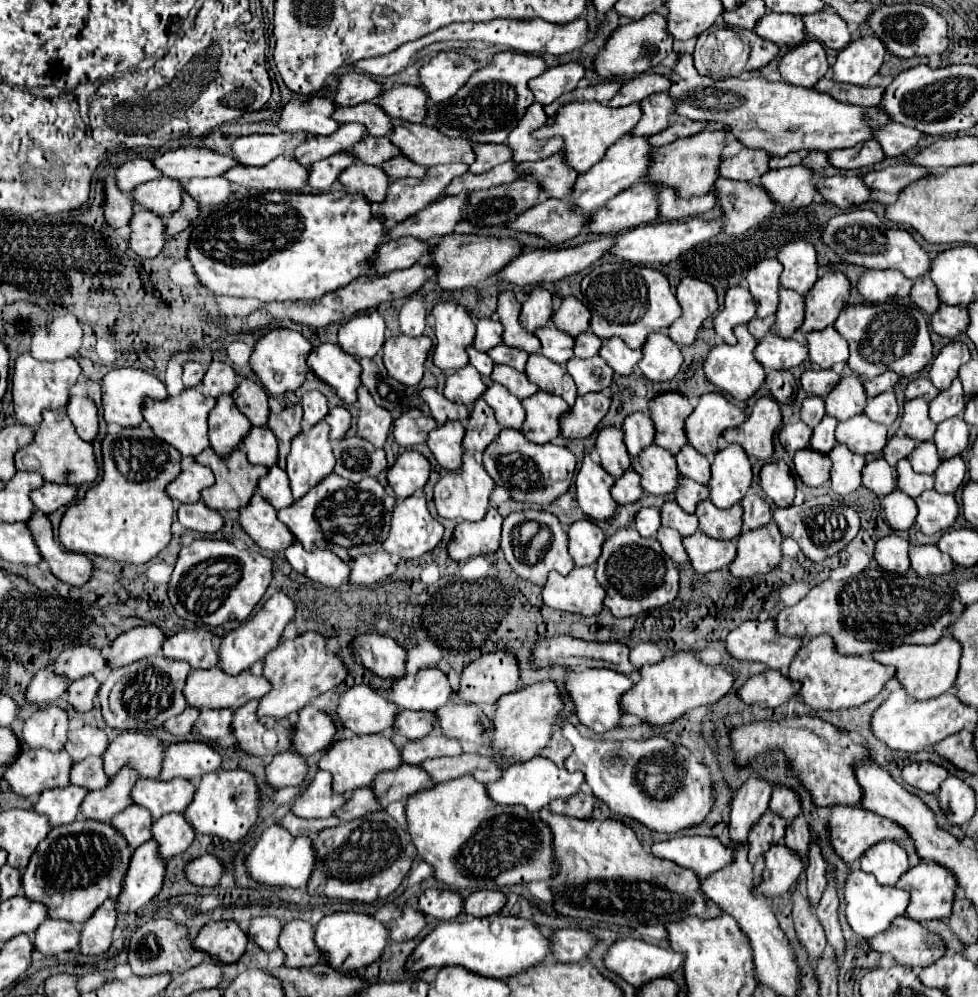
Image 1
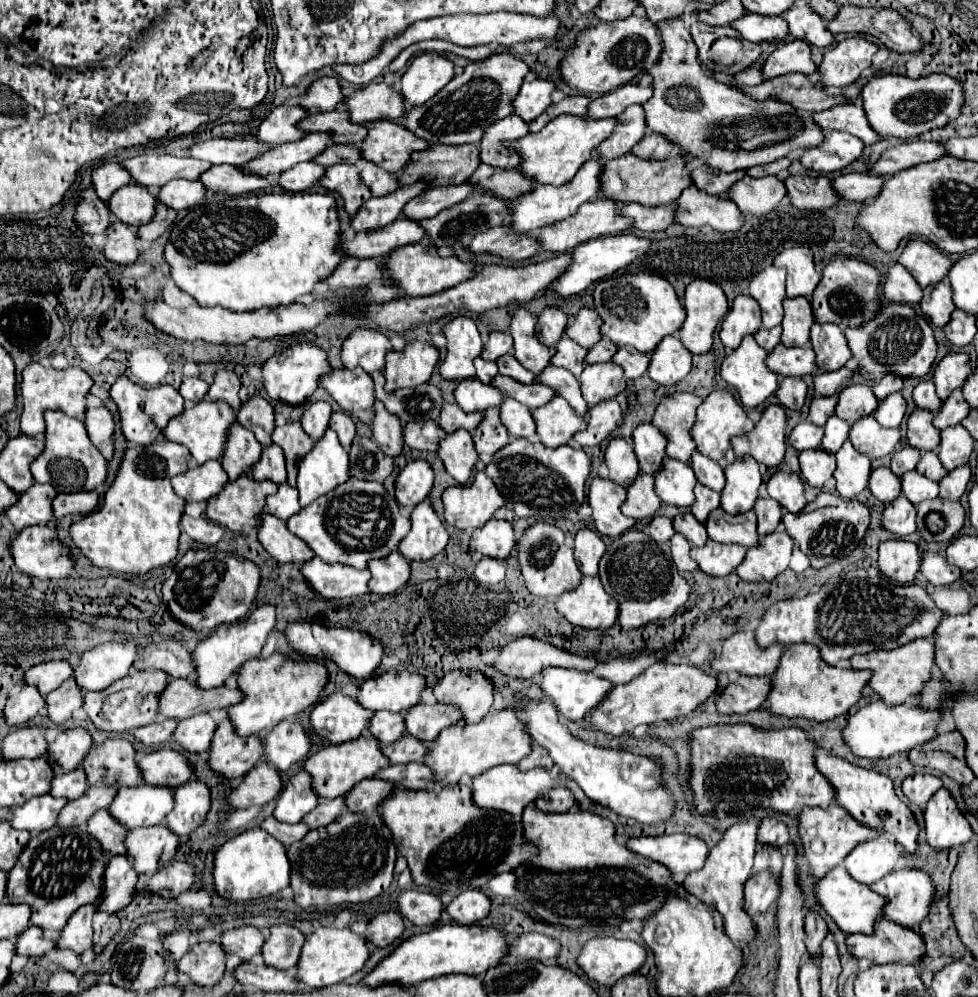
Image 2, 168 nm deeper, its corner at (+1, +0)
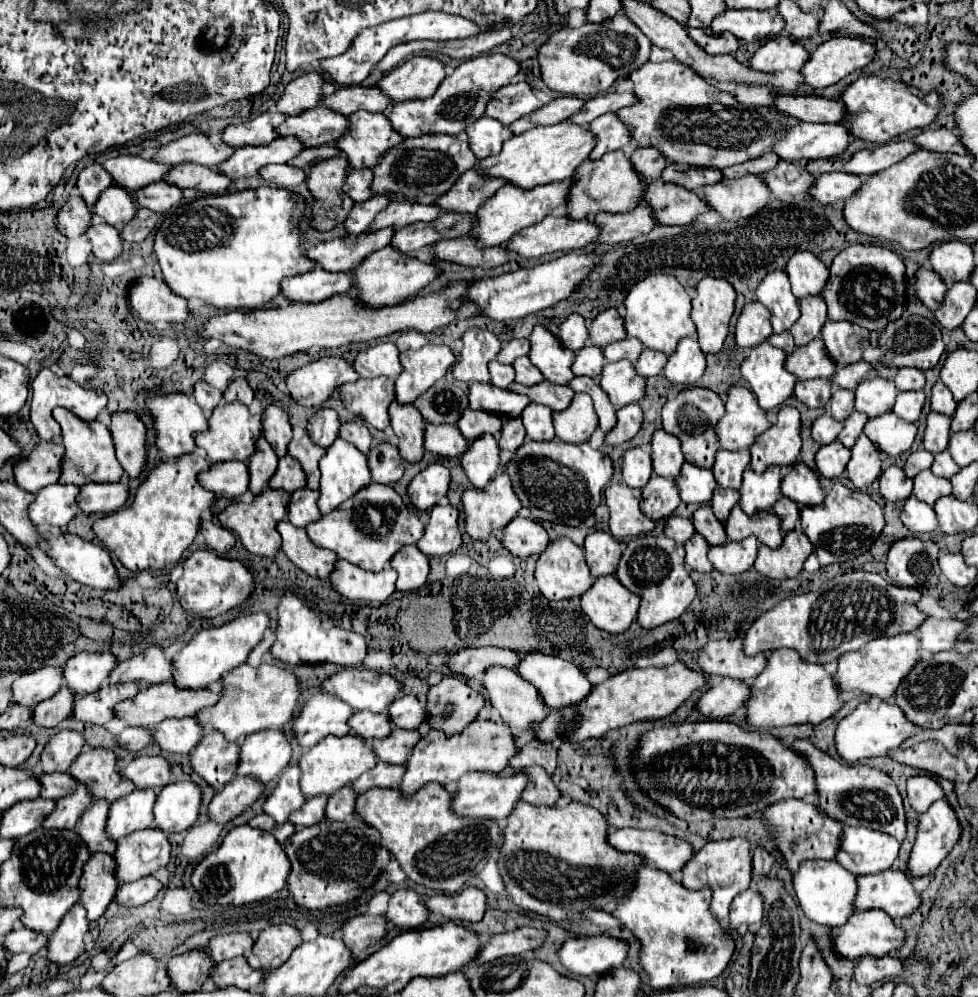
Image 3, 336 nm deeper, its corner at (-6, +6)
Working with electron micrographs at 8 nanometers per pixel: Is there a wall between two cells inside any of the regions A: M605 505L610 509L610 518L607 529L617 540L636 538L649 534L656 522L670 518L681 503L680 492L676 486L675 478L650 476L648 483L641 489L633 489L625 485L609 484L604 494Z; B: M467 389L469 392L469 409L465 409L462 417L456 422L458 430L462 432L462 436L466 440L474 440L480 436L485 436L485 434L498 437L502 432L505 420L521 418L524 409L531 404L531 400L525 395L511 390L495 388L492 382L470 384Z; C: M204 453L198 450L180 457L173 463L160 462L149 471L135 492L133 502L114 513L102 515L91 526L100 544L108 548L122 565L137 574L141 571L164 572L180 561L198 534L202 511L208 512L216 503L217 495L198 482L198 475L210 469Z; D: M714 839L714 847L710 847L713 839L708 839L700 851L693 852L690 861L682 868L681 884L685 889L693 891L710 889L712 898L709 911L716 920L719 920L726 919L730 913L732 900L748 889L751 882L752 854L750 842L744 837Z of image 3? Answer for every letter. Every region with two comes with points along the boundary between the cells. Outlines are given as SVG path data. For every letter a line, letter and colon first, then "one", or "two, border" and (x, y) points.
A: two, border (642, 490), (640, 508), (645, 514), (657, 521)
B: two, border (469, 408), (496, 413), (505, 419)
C: one
D: one

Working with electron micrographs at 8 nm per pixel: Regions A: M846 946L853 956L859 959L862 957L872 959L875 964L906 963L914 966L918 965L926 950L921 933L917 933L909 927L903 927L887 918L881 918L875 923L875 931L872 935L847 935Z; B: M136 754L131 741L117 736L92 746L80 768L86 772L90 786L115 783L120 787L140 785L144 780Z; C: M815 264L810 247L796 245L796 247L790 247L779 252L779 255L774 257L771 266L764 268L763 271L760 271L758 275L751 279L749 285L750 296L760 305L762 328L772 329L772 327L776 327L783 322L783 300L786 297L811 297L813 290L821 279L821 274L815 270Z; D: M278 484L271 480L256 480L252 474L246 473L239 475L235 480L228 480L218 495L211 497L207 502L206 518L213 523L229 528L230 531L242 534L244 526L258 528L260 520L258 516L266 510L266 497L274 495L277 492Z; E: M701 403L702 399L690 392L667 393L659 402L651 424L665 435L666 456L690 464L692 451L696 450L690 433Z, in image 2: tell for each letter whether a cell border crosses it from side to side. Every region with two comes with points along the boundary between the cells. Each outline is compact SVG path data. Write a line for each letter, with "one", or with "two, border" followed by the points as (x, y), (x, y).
A: one
B: one
C: two, border (772, 264), (781, 267), (785, 271), (786, 296)
D: one
E: one

